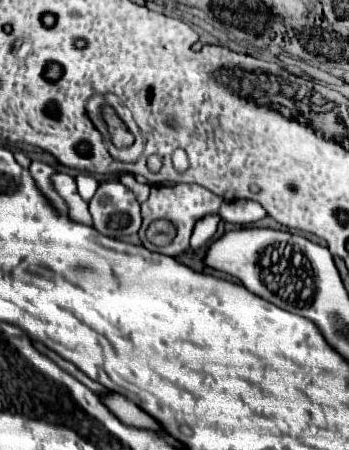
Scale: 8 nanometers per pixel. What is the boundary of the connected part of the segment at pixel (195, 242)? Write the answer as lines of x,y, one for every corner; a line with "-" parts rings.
211,214
211,216
205,216
201,218
197,224
195,224
195,230
193,230
193,236
191,236
191,248
197,250
201,248
217,230
217,224
219,224
219,216
217,214

